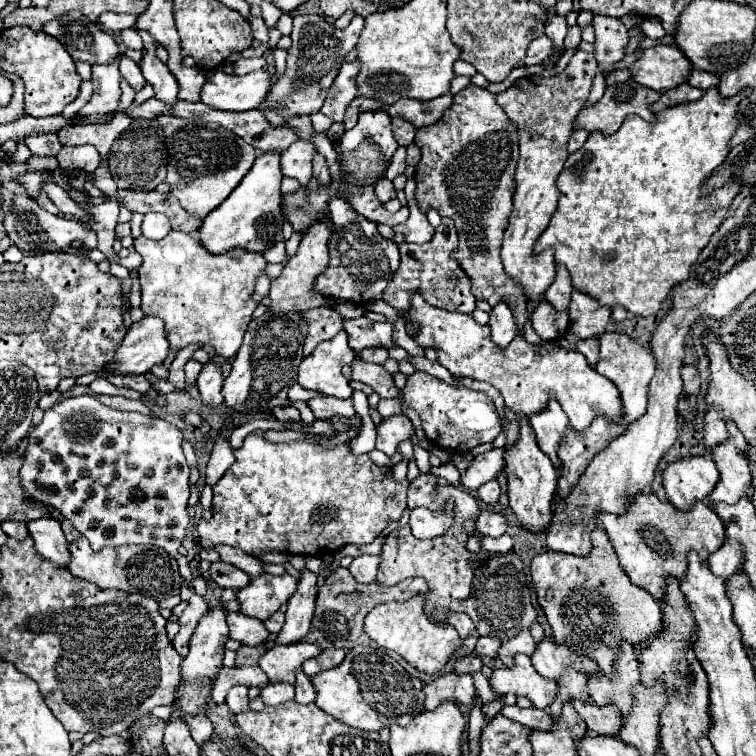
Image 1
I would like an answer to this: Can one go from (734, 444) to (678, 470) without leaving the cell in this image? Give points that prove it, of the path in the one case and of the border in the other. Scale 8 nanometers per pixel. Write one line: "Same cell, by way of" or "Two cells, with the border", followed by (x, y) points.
Two cells, with the border (705, 501), (711, 494), (711, 491), (715, 490), (715, 485), (719, 482), (720, 477), (713, 458), (707, 453)

